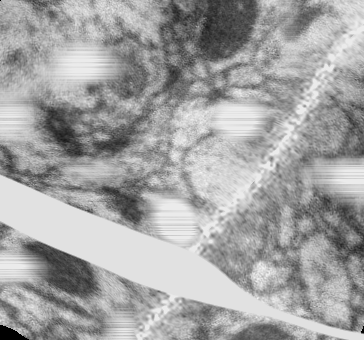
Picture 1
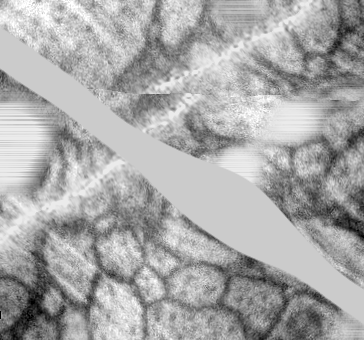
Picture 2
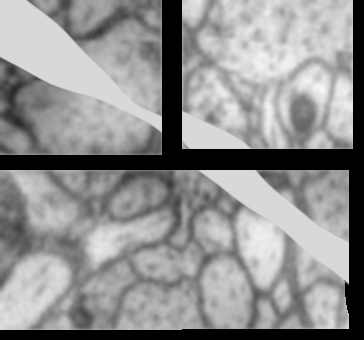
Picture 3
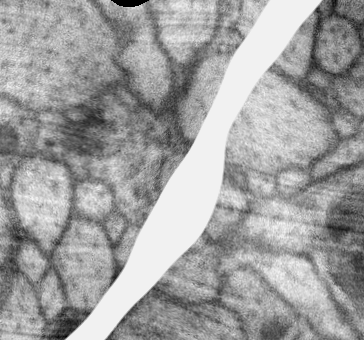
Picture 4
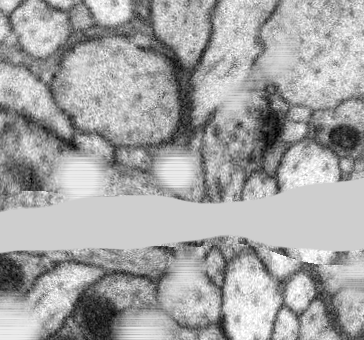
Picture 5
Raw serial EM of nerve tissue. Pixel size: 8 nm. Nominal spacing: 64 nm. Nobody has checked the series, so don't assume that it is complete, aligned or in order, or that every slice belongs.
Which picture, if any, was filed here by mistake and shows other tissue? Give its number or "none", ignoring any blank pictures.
1

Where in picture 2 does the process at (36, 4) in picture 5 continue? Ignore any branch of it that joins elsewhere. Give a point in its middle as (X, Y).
(356, 59)

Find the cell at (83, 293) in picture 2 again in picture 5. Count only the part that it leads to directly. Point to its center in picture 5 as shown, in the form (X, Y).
(309, 175)

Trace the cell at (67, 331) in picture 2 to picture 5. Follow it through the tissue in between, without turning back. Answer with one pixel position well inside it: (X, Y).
(285, 331)

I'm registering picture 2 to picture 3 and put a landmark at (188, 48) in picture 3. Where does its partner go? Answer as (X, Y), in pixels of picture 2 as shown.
(136, 73)

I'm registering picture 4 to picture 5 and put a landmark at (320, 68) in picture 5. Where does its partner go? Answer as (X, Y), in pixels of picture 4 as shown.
(43, 69)

